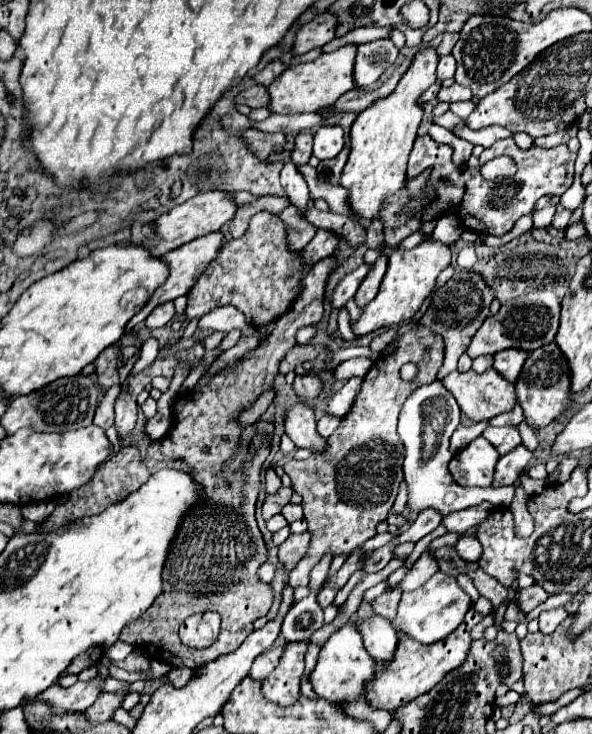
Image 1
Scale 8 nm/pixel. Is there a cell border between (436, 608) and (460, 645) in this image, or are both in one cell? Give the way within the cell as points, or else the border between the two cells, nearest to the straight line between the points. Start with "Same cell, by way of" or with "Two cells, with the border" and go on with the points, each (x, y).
Two cells, with the border (399, 634), (412, 637), (412, 639), (424, 645), (434, 644), (436, 641), (449, 637), (450, 633), (453, 633), (464, 622), (466, 613), (471, 608)

